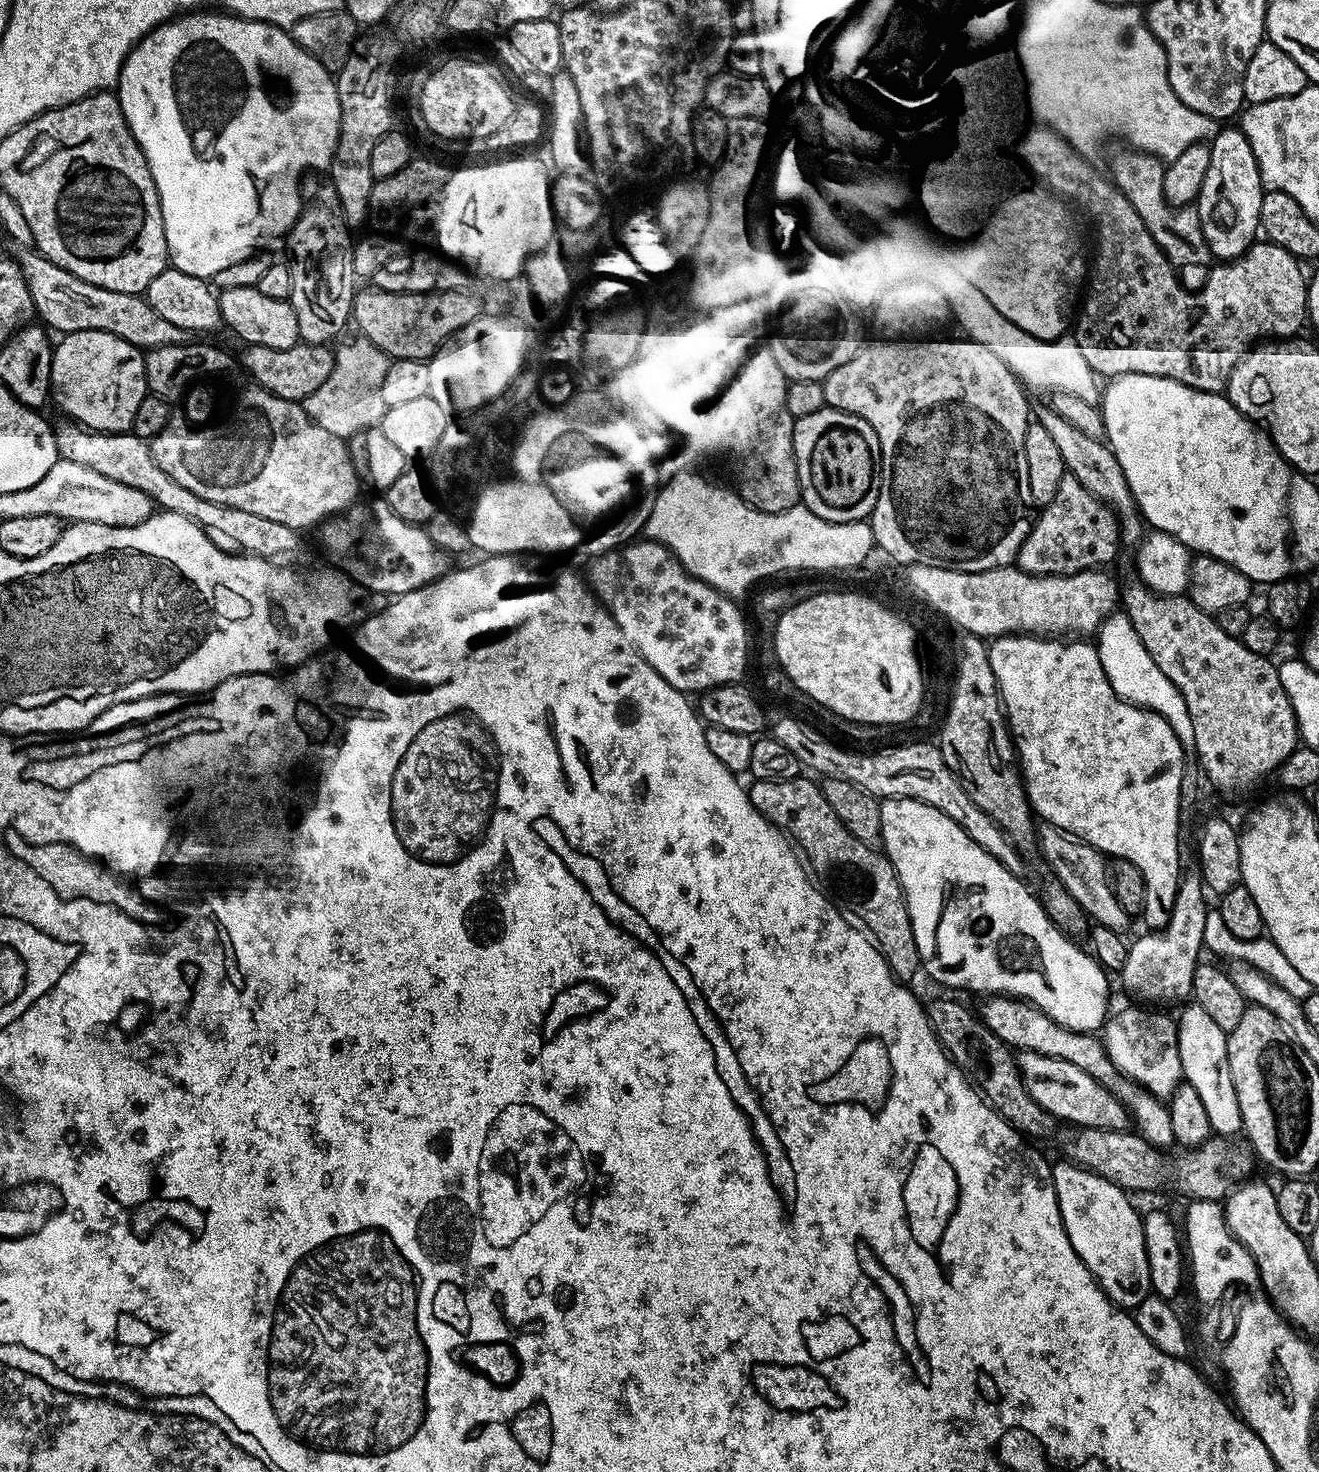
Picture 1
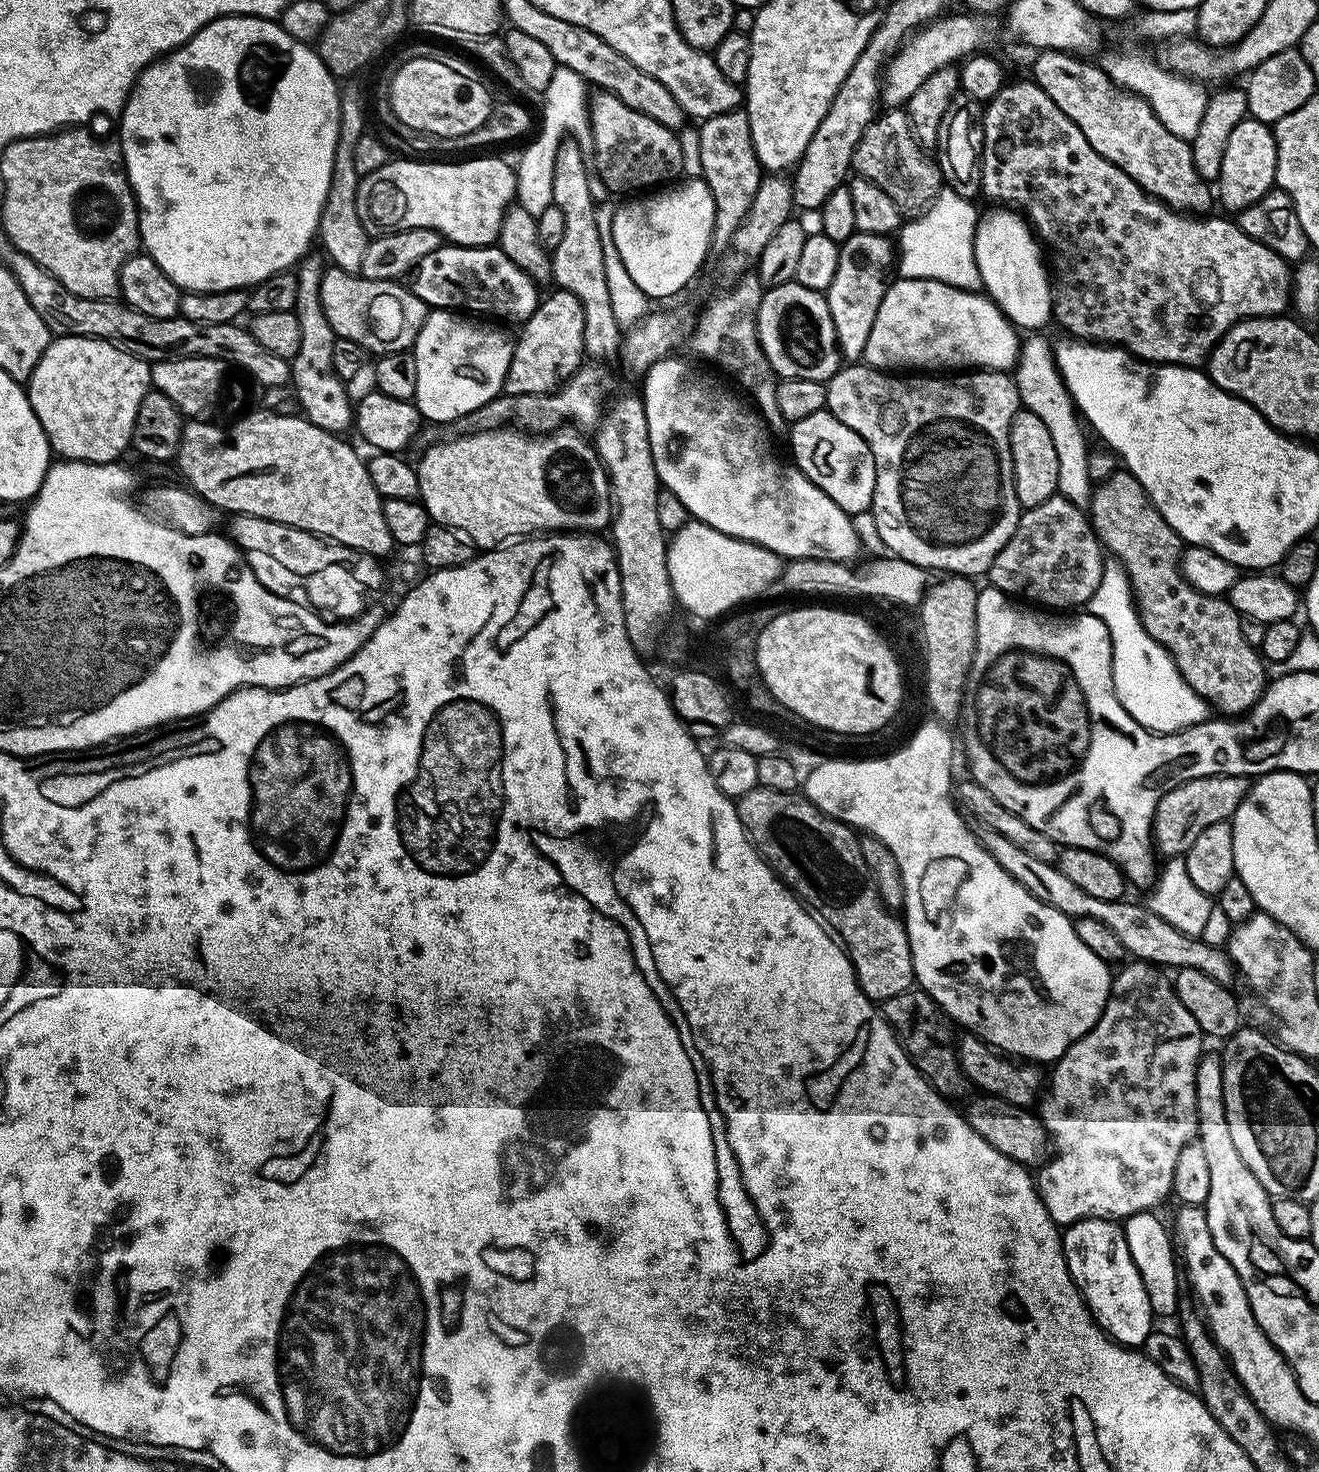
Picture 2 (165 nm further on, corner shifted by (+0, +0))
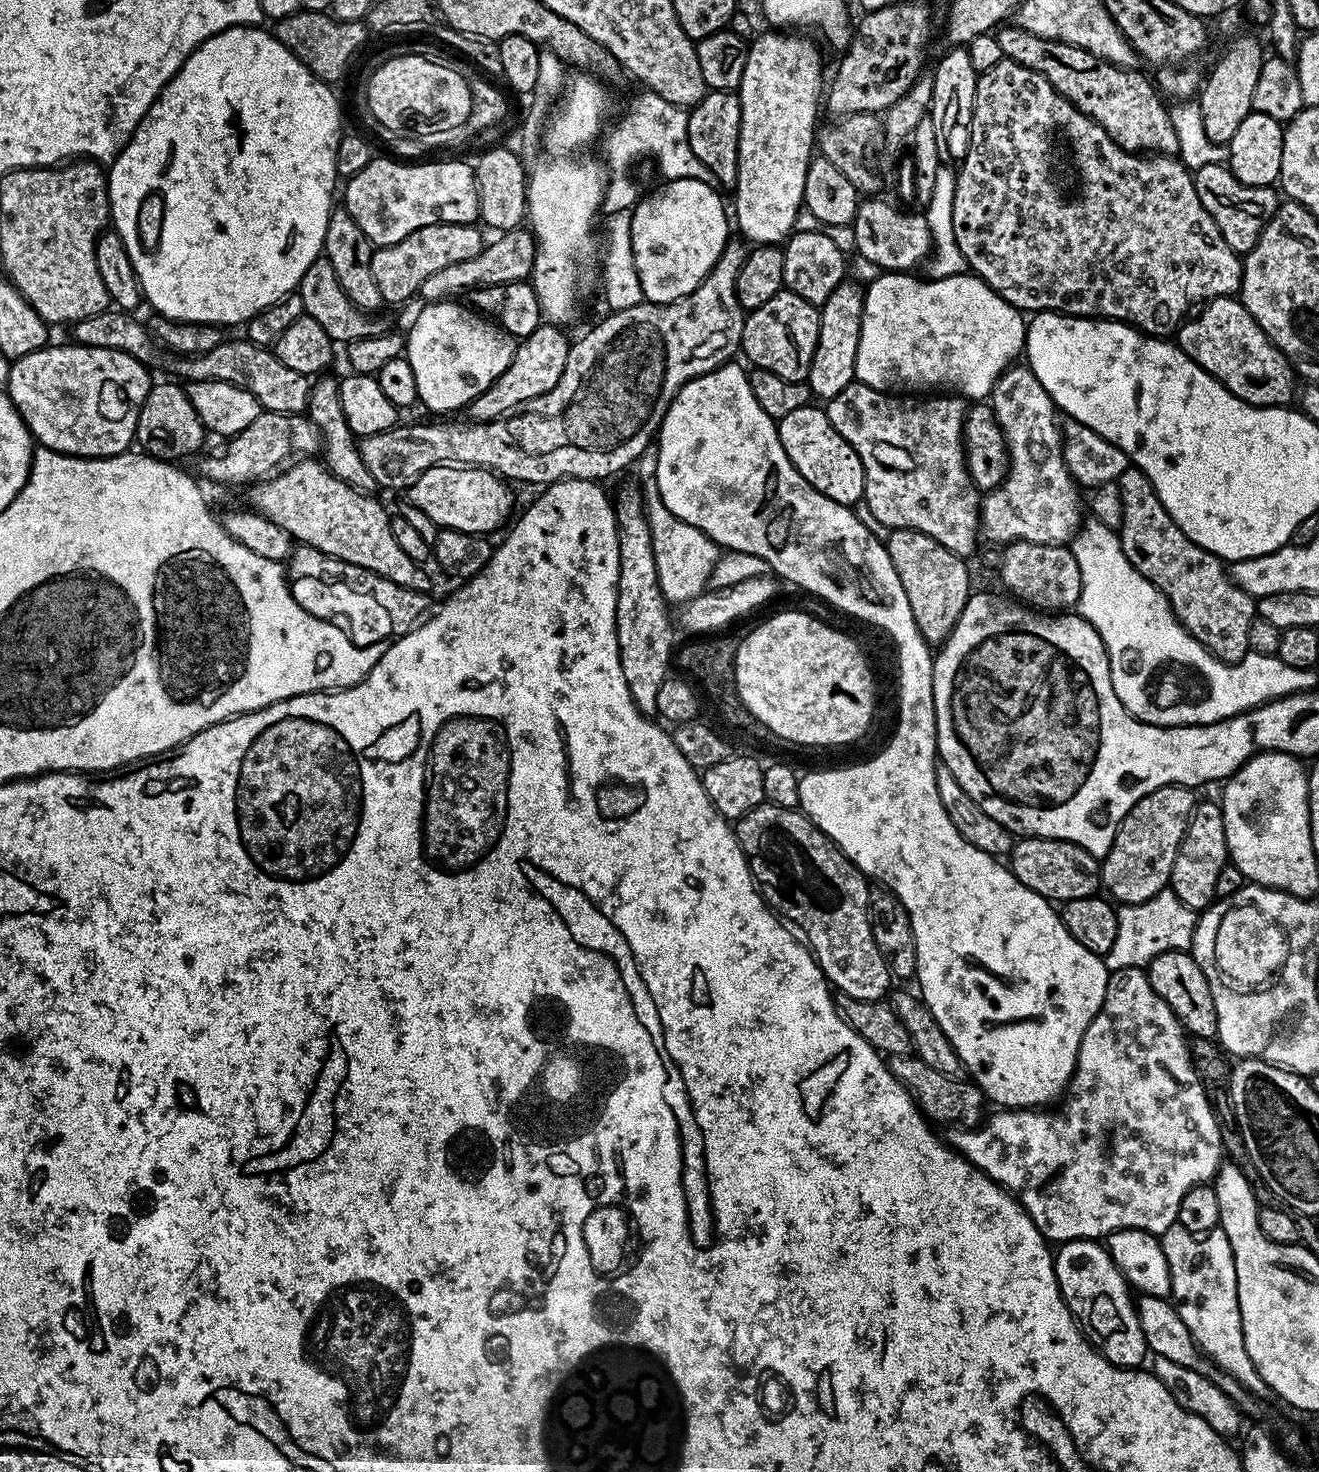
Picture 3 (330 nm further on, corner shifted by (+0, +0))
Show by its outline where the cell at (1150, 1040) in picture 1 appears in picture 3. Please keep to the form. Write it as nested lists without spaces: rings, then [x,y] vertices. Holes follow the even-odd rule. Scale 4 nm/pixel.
[[[1143,968],[1118,969],[1117,972],[1109,975],[1104,1005],[1084,1031],[1084,1037],[1076,1055],[1076,1071],[1072,1073],[1072,1080],[1068,1083],[1066,1095],[1059,1107],[1055,1110],[1035,1108],[996,1110],[996,1113],[991,1116],[992,1113],[979,1128],[958,1128],[949,1131],[949,1136],[946,1136],[947,1143],[961,1156],[965,1156],[976,1171],[986,1173],[995,1184],[1011,1192],[1020,1201],[1026,1214],[1030,1214],[1034,1226],[1038,1226],[1040,1233],[1049,1242],[1099,1241],[1109,1236],[1111,1232],[1122,1232],[1125,1228],[1146,1230],[1157,1234],[1165,1232],[1170,1225],[1176,1223],[1178,1206],[1182,1206],[1182,1198],[1186,1198],[1186,1190],[1199,1184],[1215,1181],[1216,1174],[1226,1156],[1220,1131],[1214,1122],[1212,1107],[1206,1098],[1204,1087],[1200,1085],[1200,1080],[1196,1076],[1196,1065],[1192,1059],[1186,1029],[1174,1014],[1174,1010],[1170,1010],[1170,1006],[1166,1006],[1166,1002],[1158,998],[1158,994],[1154,992],[1154,986],[1150,986],[1148,973]]]

